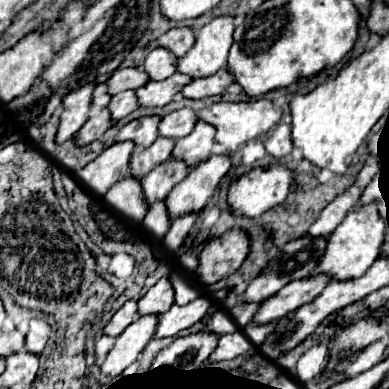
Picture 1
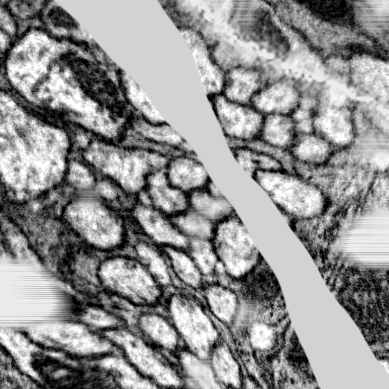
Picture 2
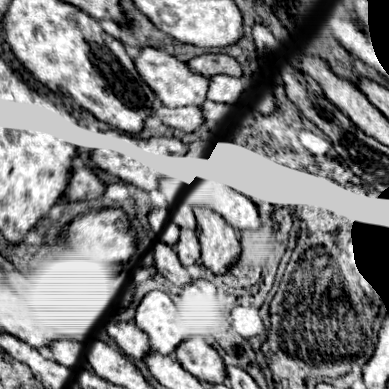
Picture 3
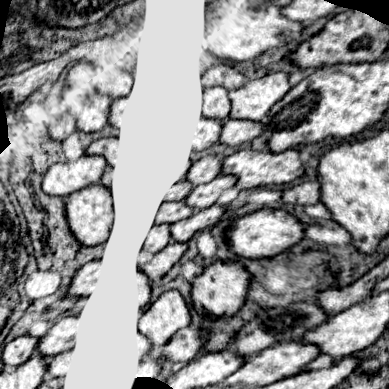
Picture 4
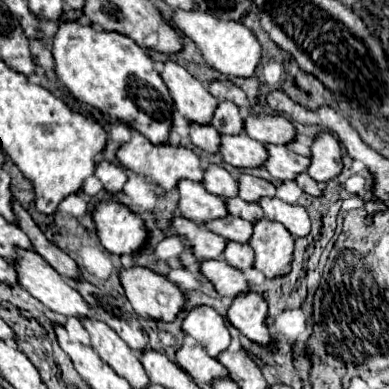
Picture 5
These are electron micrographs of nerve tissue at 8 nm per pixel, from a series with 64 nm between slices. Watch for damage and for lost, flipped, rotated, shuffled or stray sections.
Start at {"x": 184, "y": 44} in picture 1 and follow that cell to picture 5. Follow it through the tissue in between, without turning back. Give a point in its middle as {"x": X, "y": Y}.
{"x": 222, "y": 90}

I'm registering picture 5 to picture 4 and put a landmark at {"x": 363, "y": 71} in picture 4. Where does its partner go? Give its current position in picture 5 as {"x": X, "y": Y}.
{"x": 90, "y": 32}

